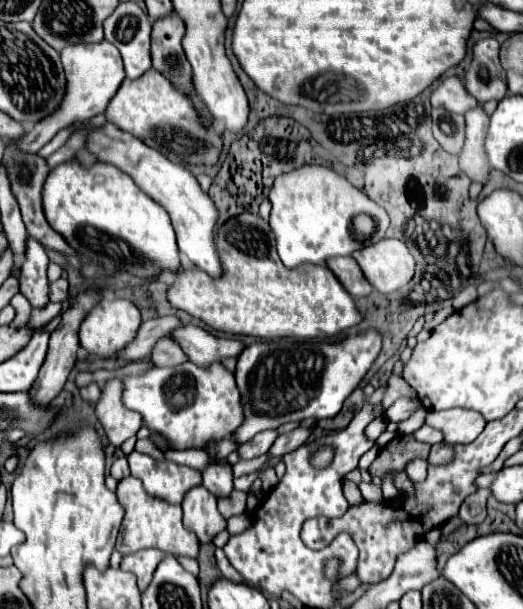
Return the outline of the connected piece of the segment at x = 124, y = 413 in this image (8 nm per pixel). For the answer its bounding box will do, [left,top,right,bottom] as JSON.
[95,379,143,447]

